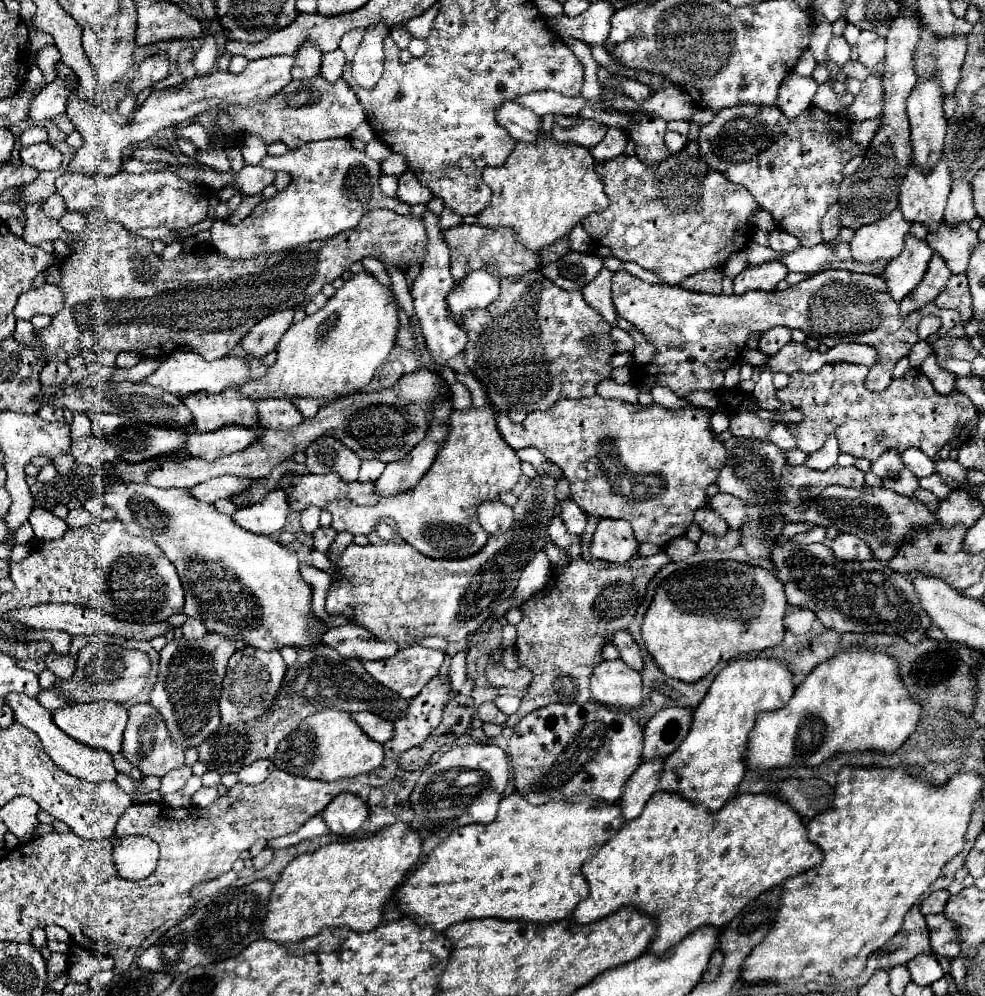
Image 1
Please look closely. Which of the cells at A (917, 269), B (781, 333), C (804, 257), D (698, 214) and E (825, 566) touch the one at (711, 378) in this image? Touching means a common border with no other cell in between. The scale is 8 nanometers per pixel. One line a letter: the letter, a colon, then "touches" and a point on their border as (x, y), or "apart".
A: touches (887, 291)
B: touches (776, 326)
C: touches (821, 271)
D: touches (669, 284)
E: apart

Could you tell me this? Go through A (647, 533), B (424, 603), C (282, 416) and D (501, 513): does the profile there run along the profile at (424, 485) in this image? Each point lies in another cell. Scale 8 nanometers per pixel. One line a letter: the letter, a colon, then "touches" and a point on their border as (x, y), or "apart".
A: touches (500, 434)
B: touches (444, 558)
C: apart
D: touches (477, 515)

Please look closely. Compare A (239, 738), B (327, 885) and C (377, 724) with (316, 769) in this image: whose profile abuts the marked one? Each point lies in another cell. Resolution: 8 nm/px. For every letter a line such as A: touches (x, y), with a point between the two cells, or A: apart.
A: touches (304, 719)
B: apart
C: touches (364, 731)

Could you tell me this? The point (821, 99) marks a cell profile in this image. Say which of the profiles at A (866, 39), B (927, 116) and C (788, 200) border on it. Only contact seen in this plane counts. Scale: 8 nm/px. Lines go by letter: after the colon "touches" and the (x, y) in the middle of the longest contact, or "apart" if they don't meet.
A: apart
B: apart
C: touches (823, 110)

